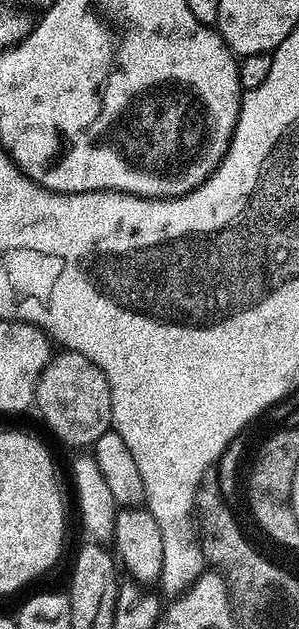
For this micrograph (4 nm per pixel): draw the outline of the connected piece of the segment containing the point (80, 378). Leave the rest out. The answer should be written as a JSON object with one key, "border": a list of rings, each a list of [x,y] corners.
{"border":[[[59,351],[46,365],[46,369],[40,374],[34,404],[42,415],[42,420],[63,440],[66,444],[75,444],[78,450],[85,446],[93,446],[98,438],[112,428],[112,394],[104,374],[95,364],[88,362],[84,354],[79,352]]]}

